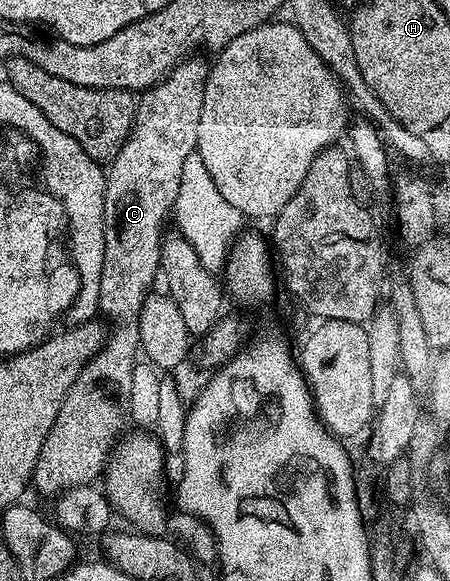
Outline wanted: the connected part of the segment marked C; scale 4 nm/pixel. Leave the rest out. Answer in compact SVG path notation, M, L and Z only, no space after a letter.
M186 57L182 59L154 87L148 87L145 91L140 92L139 98L137 99L137 116L133 122L131 133L127 137L127 141L123 141L123 149L108 164L107 174L105 176L105 252L103 253L103 273L99 277L99 311L111 324L111 330L108 332L103 349L99 353L95 353L95 357L89 359L88 365L81 370L79 377L75 379L75 385L71 385L71 389L63 401L63 409L59 409L59 417L55 417L55 425L51 425L51 433L47 433L47 441L43 441L43 449L39 449L39 461L33 470L31 487L34 492L37 490L41 495L56 497L76 487L88 487L96 484L102 478L103 472L109 462L109 456L113 454L114 447L117 446L119 440L122 438L123 432L126 430L126 428L124 429L125 422L130 422L131 408L133 405L133 371L137 368L139 352L141 351L139 325L141 306L146 296L154 290L153 282L156 279L158 282L159 279L159 272L161 271L161 236L167 227L165 218L168 217L169 210L174 210L177 207L179 181L183 177L183 161L187 161L187 157L194 155L197 150L197 138L199 137L199 121L197 120L197 115L203 109L203 89L205 88L205 82L209 76L210 68L208 62L204 63L203 60L197 58L201 57Z

